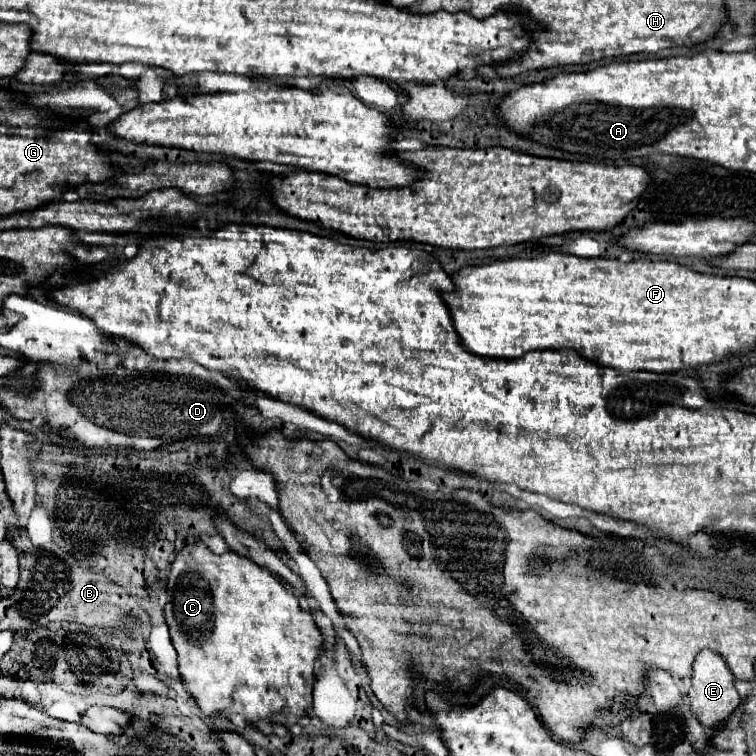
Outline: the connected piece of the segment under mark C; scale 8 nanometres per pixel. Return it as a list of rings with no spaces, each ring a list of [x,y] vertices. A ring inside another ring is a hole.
[[[196,539],[194,543],[186,543],[178,553],[174,563],[170,565],[170,573],[168,573],[168,583],[166,583],[166,593],[168,593],[168,601],[164,607],[164,615],[166,615],[166,623],[170,627],[170,637],[172,643],[178,651],[178,667],[180,667],[180,675],[182,681],[186,683],[188,691],[192,693],[192,697],[198,701],[202,713],[216,713],[216,711],[234,711],[240,713],[247,725],[254,726],[254,724],[262,719],[268,719],[270,723],[280,723],[290,727],[292,723],[296,723],[296,719],[300,715],[306,713],[308,705],[312,703],[312,673],[314,673],[314,663],[322,653],[322,635],[320,629],[316,627],[312,615],[308,611],[304,611],[300,607],[298,597],[294,595],[294,589],[288,583],[282,583],[280,577],[276,577],[274,573],[270,573],[266,567],[256,565],[254,561],[250,561],[248,557],[242,557],[234,551],[216,555],[208,549],[208,545],[200,539]]]

